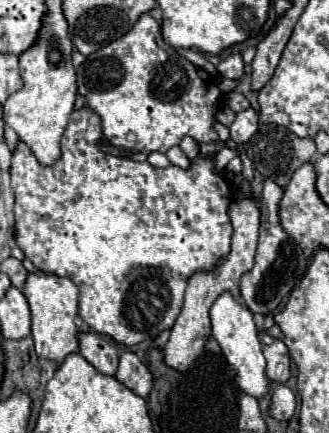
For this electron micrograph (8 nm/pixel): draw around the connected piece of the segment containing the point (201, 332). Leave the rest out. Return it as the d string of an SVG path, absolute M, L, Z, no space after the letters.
M254 195L248 200L242 200L238 204L230 206L230 220L234 226L234 234L232 234L232 252L222 258L218 262L218 266L212 272L198 272L188 280L188 288L186 288L186 300L182 306L180 316L176 318L172 330L170 330L170 338L166 342L166 346L162 348L164 352L164 362L174 368L174 370L188 370L194 366L194 362L204 354L204 346L206 340L210 338L210 306L214 304L214 300L224 294L230 292L234 298L240 296L240 276L246 274L255 264L255 254L259 236L259 204L260 201Z

